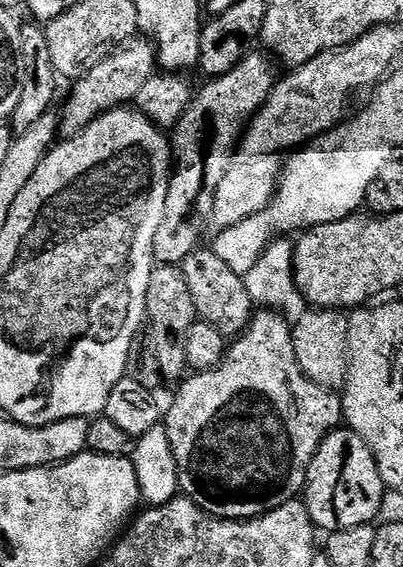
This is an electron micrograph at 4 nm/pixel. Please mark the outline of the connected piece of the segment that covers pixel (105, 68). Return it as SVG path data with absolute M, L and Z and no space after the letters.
M131 39L118 51L108 52L107 55L104 61L97 62L72 87L59 123L59 133L64 138L75 137L110 109L130 106L135 100L137 91L141 91L141 87L145 87L145 83L149 83L149 79L157 72L157 54L150 40Z

